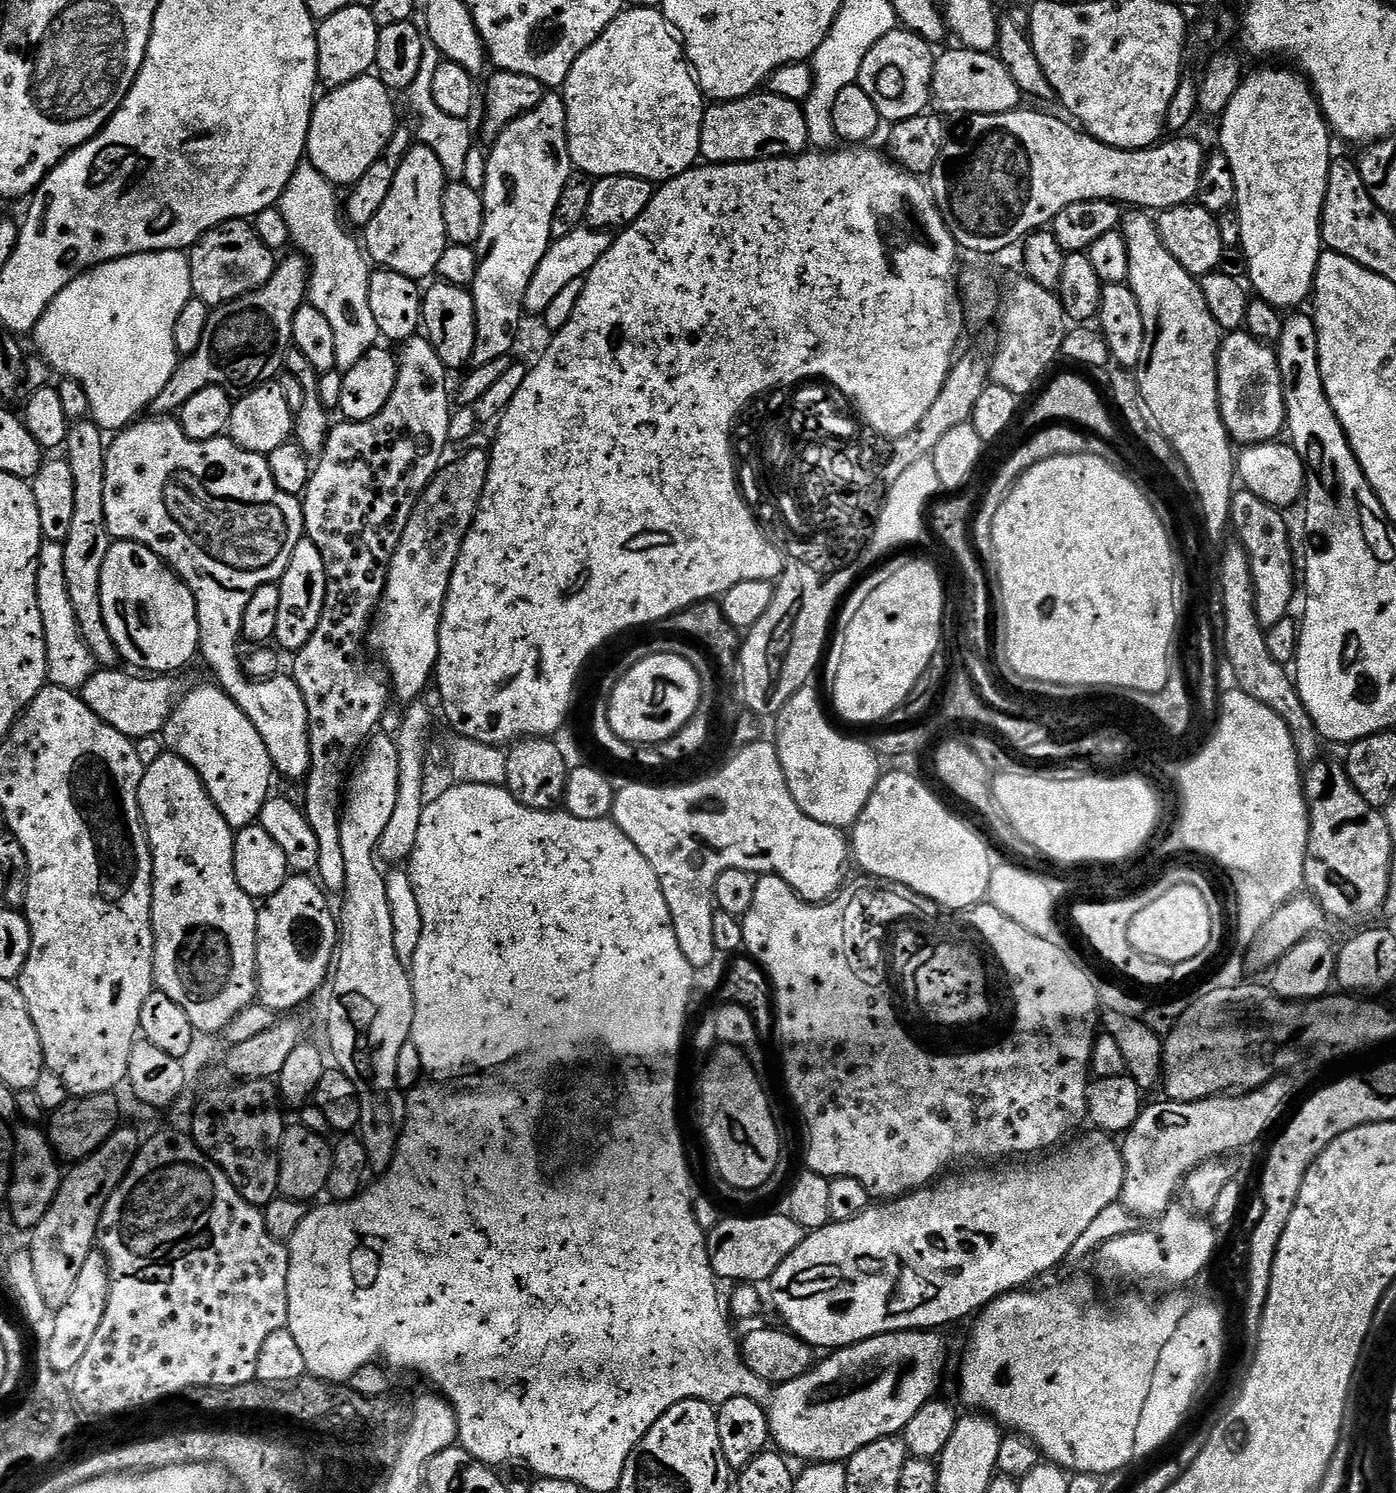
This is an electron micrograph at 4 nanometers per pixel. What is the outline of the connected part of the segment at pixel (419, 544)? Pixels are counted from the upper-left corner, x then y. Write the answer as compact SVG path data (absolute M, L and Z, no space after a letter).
M480 448L465 454L461 460L453 464L445 463L436 477L428 484L428 488L420 495L410 518L406 522L406 530L402 530L402 538L398 542L398 550L394 550L394 558L390 562L388 581L384 587L384 596L376 610L370 625L367 643L376 652L384 652L384 664L388 667L390 688L403 702L415 701L424 687L434 680L436 663L438 662L438 634L440 619L444 609L444 599L448 597L450 578L454 574L454 566L458 562L458 554L462 550L462 542L476 517L480 505L480 496L484 493L488 477L489 453Z

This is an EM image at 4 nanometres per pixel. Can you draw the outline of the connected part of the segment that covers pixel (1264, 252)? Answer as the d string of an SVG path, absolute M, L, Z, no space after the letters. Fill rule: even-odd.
M1260 68L1249 76L1247 73L1241 79L1234 98L1230 98L1230 106L1226 106L1218 120L1218 148L1226 154L1234 174L1234 208L1240 214L1242 226L1240 248L1244 261L1248 263L1246 280L1259 299L1281 310L1299 309L1296 307L1307 296L1309 299L1313 295L1316 267L1322 251L1320 219L1326 198L1326 182L1334 159L1333 137L1316 100L1316 93L1299 71L1289 68Z

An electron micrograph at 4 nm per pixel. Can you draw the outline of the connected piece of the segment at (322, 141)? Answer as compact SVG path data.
M375 74L363 76L354 82L346 82L346 86L341 88L325 91L317 99L312 110L306 149L307 163L317 168L333 186L356 185L362 178L362 174L366 174L366 170L374 166L377 158L387 153L388 143L392 141L392 135L396 132L398 121L396 121L396 108L392 105L392 96L390 89Z

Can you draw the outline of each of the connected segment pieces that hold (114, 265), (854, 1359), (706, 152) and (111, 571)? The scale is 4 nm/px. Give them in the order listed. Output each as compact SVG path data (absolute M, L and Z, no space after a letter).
M183 251L139 252L133 256L123 256L105 264L97 264L95 268L89 268L87 272L74 278L74 282L70 282L70 286L66 286L66 290L62 290L62 294L58 294L58 298L54 298L54 302L50 302L46 314L42 314L42 318L36 324L35 351L44 357L53 373L69 380L77 380L82 386L82 390L86 390L86 398L90 398L91 419L105 433L116 434L133 423L143 413L140 412L143 408L147 409L156 401L158 394L162 394L162 386L166 386L166 382L170 382L170 378L176 372L178 353L174 346L174 322L178 322L178 314L182 314L182 306L186 306L186 302L191 299L193 299L192 265L189 257Z
M917 1330L915 1332L891 1332L890 1334L875 1336L869 1340L852 1344L849 1348L835 1349L831 1354L825 1355L828 1357L821 1364L820 1361L813 1363L806 1374L802 1374L785 1384L775 1385L766 1401L768 1434L771 1443L785 1457L793 1458L792 1456L797 1456L800 1460L806 1460L804 1462L824 1464L836 1461L847 1462L854 1453L862 1450L862 1446L870 1446L870 1442L878 1442L887 1436L896 1436L903 1433L904 1427L910 1422L910 1418L914 1418L914 1414L918 1414L918 1410L922 1410L922 1406L926 1406L926 1402L937 1395L936 1387L939 1386L940 1379L944 1376L944 1367L948 1364L948 1344L940 1335L941 1333L936 1330Z
M761 90L741 100L725 100L705 107L700 131L700 154L710 164L741 164L751 160L776 160L780 156L799 156L809 147L803 107L797 101Z
M118 540L102 566L102 614L121 657L148 674L176 674L200 651L196 599L183 580L135 540Z

